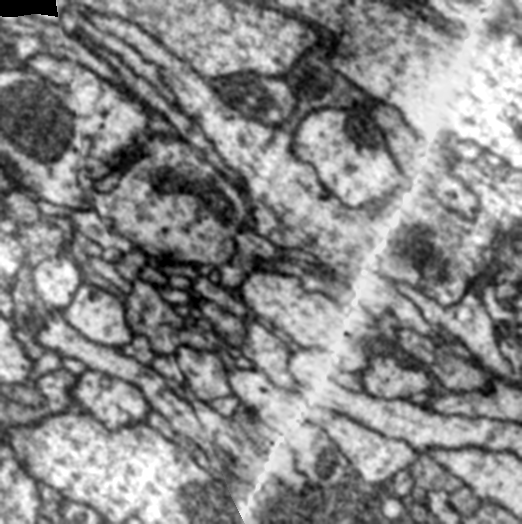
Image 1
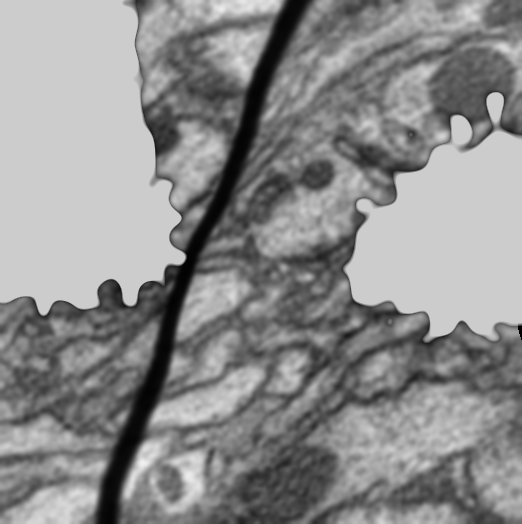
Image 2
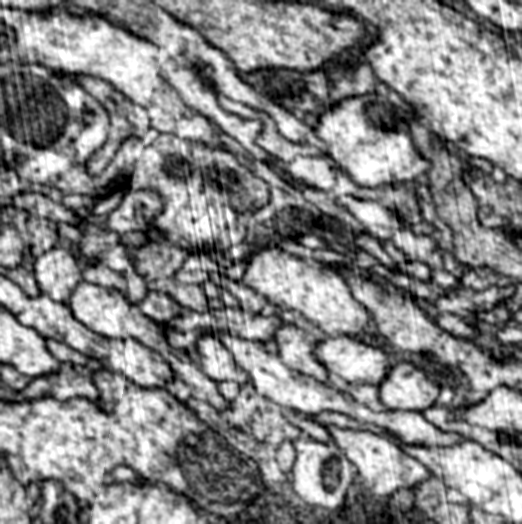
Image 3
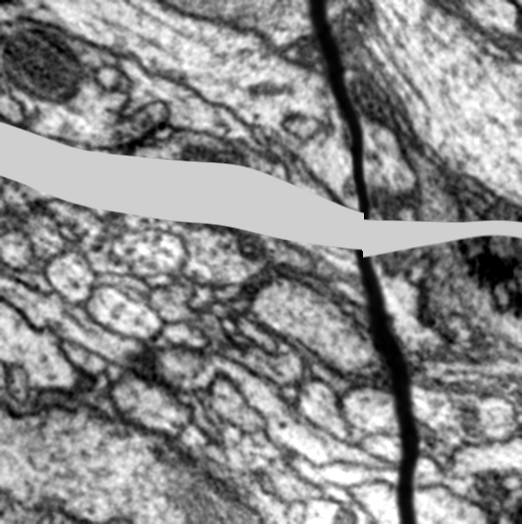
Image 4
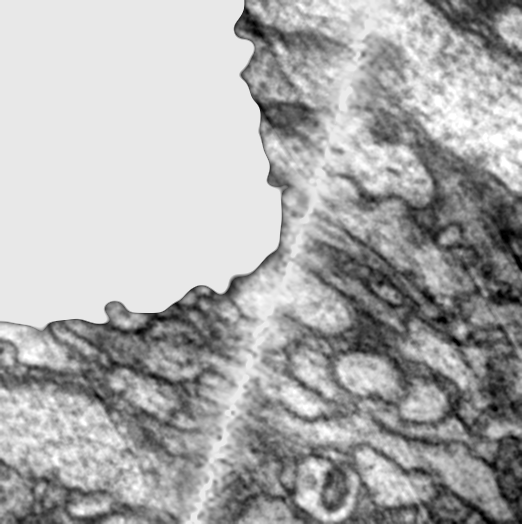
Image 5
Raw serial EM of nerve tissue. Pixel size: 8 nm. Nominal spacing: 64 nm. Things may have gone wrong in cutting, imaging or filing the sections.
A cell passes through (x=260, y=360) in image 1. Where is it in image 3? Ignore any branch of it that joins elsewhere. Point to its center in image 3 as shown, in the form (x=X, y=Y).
(x=297, y=348)

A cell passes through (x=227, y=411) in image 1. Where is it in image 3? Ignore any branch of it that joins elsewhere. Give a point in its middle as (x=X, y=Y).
(x=229, y=390)

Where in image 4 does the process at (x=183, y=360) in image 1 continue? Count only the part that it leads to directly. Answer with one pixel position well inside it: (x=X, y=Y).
(x=229, y=405)

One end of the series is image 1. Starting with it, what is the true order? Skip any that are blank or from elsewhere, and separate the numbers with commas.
1, 2, 3, 4, 5

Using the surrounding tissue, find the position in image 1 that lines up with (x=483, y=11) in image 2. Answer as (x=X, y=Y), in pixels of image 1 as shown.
(x=20, y=43)

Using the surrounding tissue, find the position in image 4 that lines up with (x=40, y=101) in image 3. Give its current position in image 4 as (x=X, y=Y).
(x=55, y=59)

